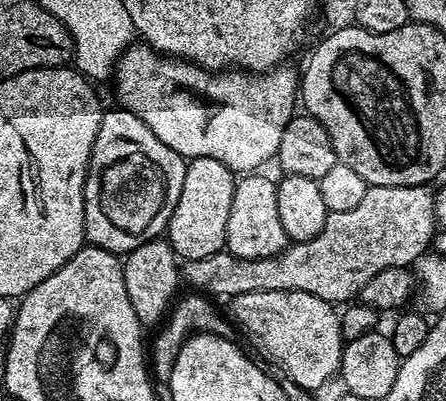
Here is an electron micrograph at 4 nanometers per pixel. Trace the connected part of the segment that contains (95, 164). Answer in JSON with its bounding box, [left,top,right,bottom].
[84,110,188,253]

